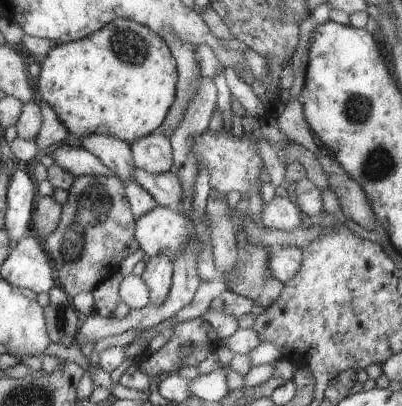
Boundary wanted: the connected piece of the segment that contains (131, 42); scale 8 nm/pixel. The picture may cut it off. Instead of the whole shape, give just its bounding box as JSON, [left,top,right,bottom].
[38,17,178,145]

